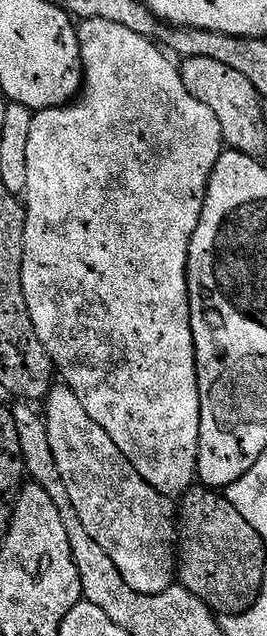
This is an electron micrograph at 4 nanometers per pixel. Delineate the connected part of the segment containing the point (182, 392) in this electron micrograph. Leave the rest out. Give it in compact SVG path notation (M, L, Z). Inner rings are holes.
M99 17L79 20L76 28L82 56L84 95L69 105L37 110L31 116L34 118L26 129L26 222L22 244L22 290L28 315L32 319L32 327L36 327L36 335L40 343L44 343L46 355L50 358L57 376L66 380L67 387L82 404L81 412L96 419L96 423L100 423L100 427L108 431L112 443L120 447L120 451L132 463L132 467L136 467L139 475L152 488L174 499L195 484L198 472L200 391L190 322L188 266L192 235L200 223L200 215L206 202L206 188L210 182L210 177L202 177L202 169L206 169L209 176L214 170L214 165L202 165L202 157L210 157L210 153L220 156L224 152L224 123L216 119L216 115L212 115L212 110L204 107L200 99L190 94L188 87L184 87L182 82L179 66L159 46L149 41L145 32L135 31ZM116 131L136 131L136 145L128 149L116 139Z

